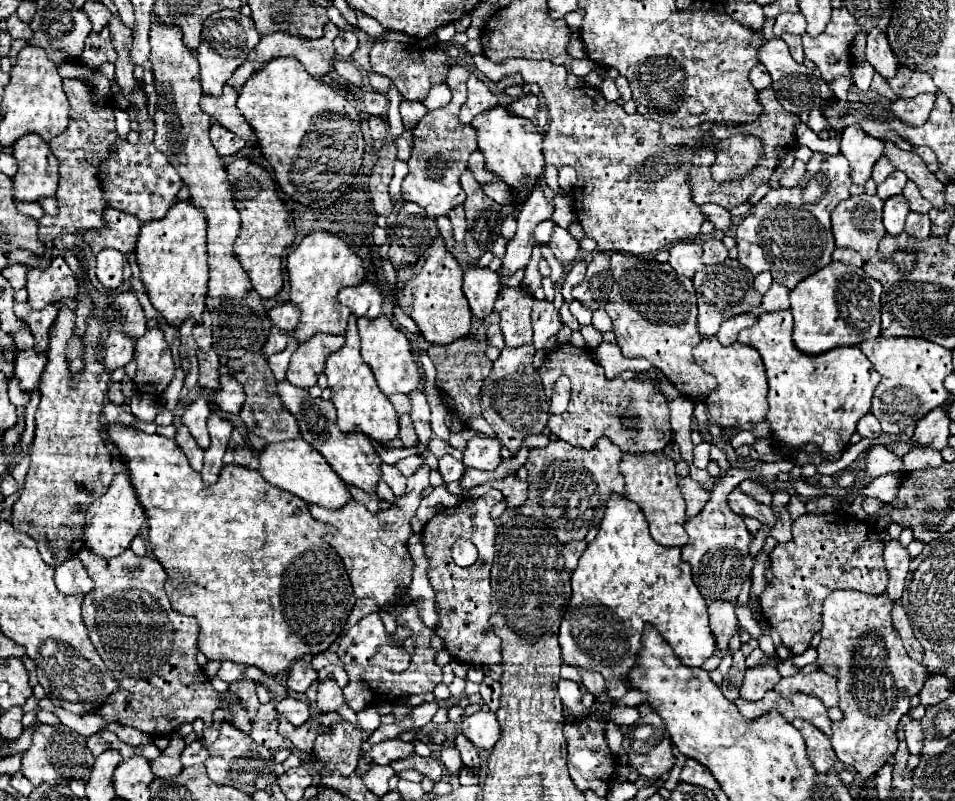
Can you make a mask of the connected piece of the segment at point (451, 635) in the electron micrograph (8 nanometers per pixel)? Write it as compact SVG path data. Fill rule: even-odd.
M490 490L488 494L462 500L456 508L444 508L424 526L422 530L422 544L426 548L428 558L428 580L436 594L438 606L438 622L434 626L434 634L442 640L444 650L462 660L468 666L490 666L500 662L500 638L492 632L490 626L490 566L494 560L494 538L496 538L496 524L490 518L490 508L502 500L498 490ZM458 538L470 540L478 548L478 560L468 566L460 568L454 564L450 556L450 548Z

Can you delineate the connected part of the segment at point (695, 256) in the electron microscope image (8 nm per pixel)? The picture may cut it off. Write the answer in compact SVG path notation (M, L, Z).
M680 242L670 248L668 264L686 278L692 278L698 270L704 268L702 264L702 246L694 242Z

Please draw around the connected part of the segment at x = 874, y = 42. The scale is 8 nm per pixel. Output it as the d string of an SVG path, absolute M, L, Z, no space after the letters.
M872 30L868 34L866 42L866 60L872 64L872 68L886 80L890 80L896 74L898 62L888 46L888 38L880 30Z

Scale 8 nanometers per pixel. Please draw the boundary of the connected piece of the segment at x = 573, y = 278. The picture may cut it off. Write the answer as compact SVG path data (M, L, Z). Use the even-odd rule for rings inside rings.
M578 260L578 262L568 270L566 282L564 282L564 286L562 286L564 302L572 302L572 300L574 300L572 294L570 294L570 290L572 290L572 286L576 286L576 282L580 282L580 280L584 278L584 274L586 274L586 262L584 262L584 260Z

